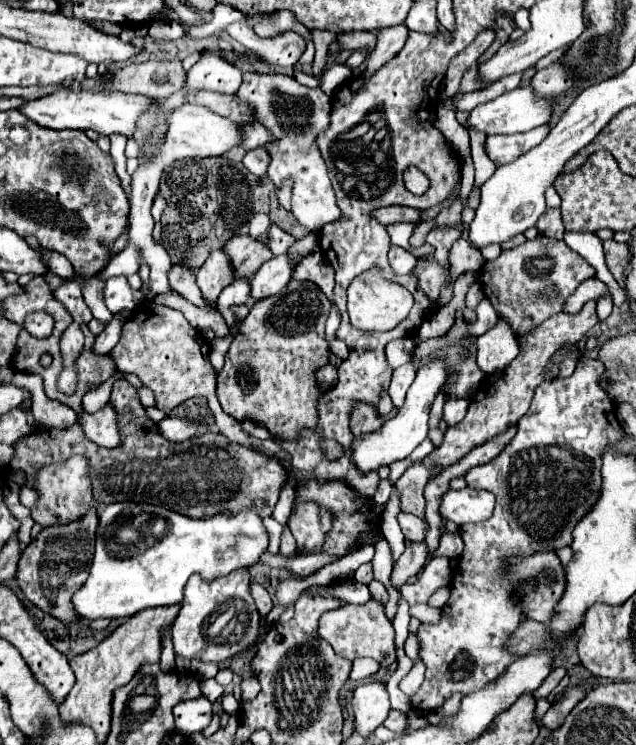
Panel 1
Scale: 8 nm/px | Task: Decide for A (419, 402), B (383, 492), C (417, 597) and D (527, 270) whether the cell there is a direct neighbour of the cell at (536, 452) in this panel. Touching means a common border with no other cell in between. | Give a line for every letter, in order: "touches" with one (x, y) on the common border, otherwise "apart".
A: apart
B: apart
C: touches (451, 576)
D: apart

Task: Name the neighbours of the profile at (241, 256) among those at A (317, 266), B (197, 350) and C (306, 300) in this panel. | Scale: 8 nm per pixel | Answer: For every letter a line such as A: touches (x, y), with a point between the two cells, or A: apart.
A: apart
B: apart
C: apart

